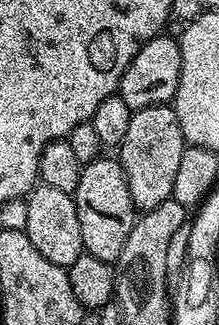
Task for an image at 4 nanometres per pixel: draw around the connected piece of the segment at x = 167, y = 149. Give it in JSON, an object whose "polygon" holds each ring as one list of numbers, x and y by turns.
{"polygon":[[172,106,148,107,133,113,131,125,127,125,127,137,123,137,119,148,119,162,125,171,133,206,138,212,155,209,155,205,163,205,163,201,170,199,175,173,186,146,179,117]]}

